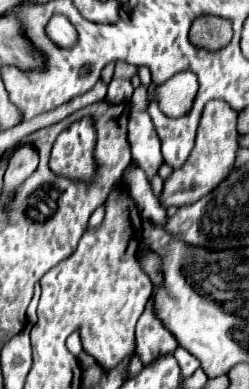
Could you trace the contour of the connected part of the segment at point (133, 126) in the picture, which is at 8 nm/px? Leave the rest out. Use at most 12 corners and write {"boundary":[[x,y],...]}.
{"boundary":[[146,112],[130,114],[132,160],[152,180],[163,163]]}

